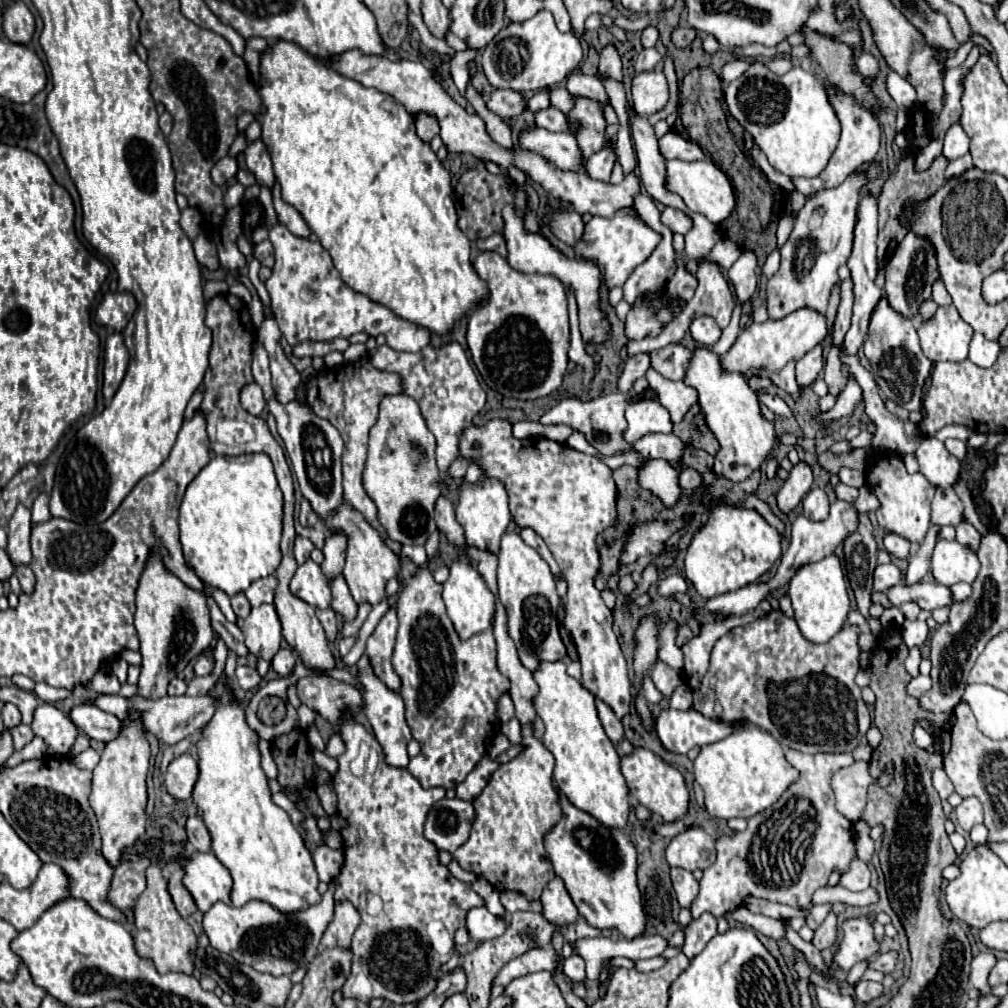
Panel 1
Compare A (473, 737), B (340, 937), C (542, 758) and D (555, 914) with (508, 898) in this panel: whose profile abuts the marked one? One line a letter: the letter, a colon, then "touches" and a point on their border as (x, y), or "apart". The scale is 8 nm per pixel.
A: apart
B: apart
C: touches (521, 892)
D: touches (541, 904)

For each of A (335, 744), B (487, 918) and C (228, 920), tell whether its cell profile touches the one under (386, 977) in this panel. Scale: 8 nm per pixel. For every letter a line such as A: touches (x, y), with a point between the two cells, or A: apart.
A: touches (342, 741)
B: touches (469, 911)
C: touches (334, 890)

